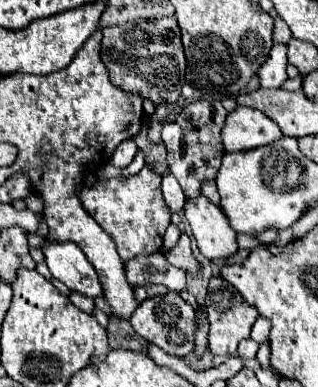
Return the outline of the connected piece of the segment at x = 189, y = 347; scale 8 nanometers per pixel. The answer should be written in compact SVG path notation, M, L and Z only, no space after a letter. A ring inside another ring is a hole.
M169 291L167 295L159 295L153 299L145 299L135 309L133 317L129 319L135 333L147 339L149 343L159 345L165 353L173 357L185 357L193 351L193 333L195 333L195 311L191 305L187 305L175 291Z

